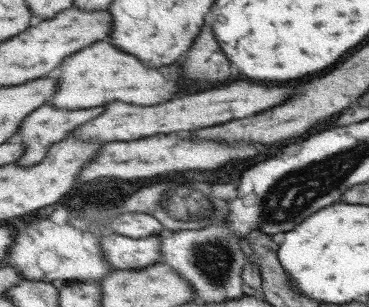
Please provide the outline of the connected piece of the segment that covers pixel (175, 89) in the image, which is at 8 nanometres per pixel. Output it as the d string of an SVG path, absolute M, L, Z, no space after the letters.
M102 40L68 56L50 75L58 81L58 91L52 95L52 105L66 111L78 111L104 105L108 101L122 101L130 105L162 103L180 93L180 83L168 81L160 71L144 67L136 57L120 53L110 41Z

